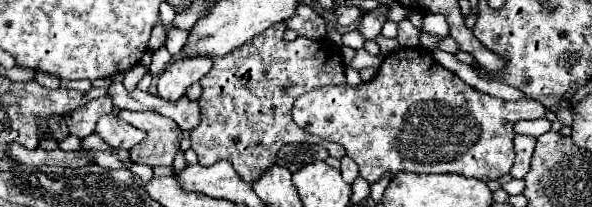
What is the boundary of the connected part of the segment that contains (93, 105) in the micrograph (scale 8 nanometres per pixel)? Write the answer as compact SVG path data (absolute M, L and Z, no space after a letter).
M103 96L103 98L87 102L83 108L77 108L75 112L69 112L65 116L65 122L67 122L71 134L75 134L79 138L85 138L85 136L95 132L95 124L97 124L99 116L109 114L111 110L113 110L111 98Z

